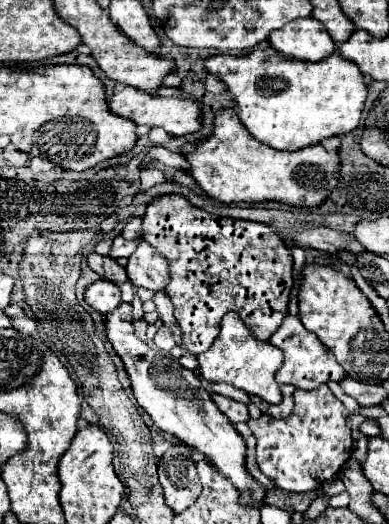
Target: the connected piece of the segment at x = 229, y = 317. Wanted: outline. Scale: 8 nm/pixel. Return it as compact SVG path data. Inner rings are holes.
M227 312L223 316L219 336L213 340L213 344L207 352L197 356L197 360L199 360L199 372L201 372L203 380L207 380L211 384L213 382L231 384L239 390L245 390L251 396L259 396L261 400L265 400L269 404L281 402L281 392L275 382L275 372L283 364L283 354L279 348L275 348L267 342L255 340L251 336L251 332L245 328L239 314Z

